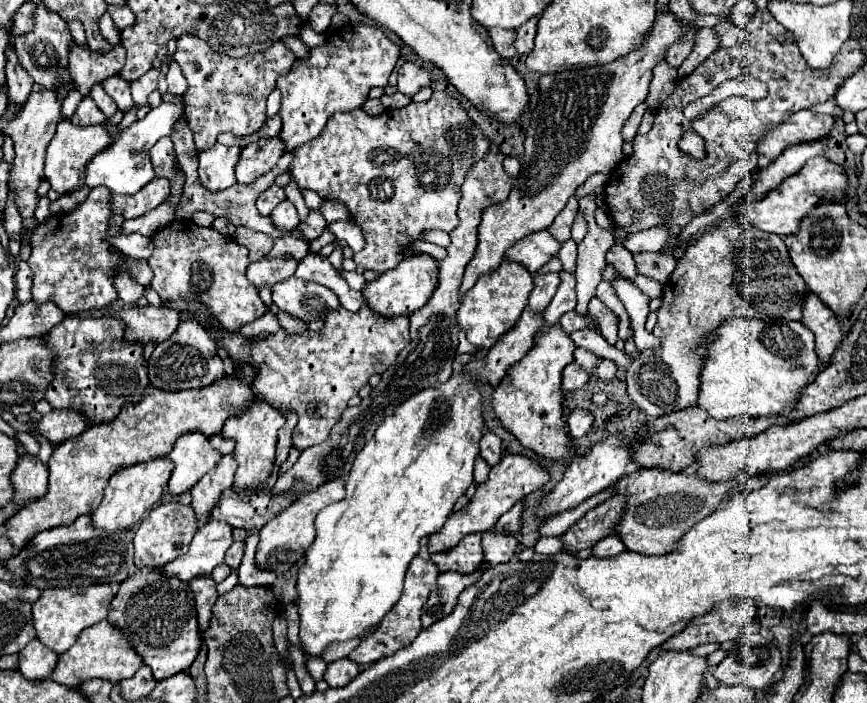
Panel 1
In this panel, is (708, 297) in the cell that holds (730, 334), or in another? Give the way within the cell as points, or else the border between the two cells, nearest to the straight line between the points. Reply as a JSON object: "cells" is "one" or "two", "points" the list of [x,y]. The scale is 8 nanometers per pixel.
{"cells":"two","points":[[700,380],[700,372],[708,357],[709,345],[717,338],[717,331],[728,320],[737,317],[750,317],[761,321],[783,320]]}

